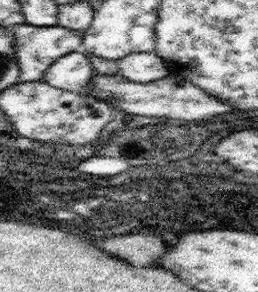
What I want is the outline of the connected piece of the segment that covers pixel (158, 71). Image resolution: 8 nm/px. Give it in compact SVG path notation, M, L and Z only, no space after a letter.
M154 52L129 53L117 62L119 72L136 83L150 83L169 74L168 64Z

